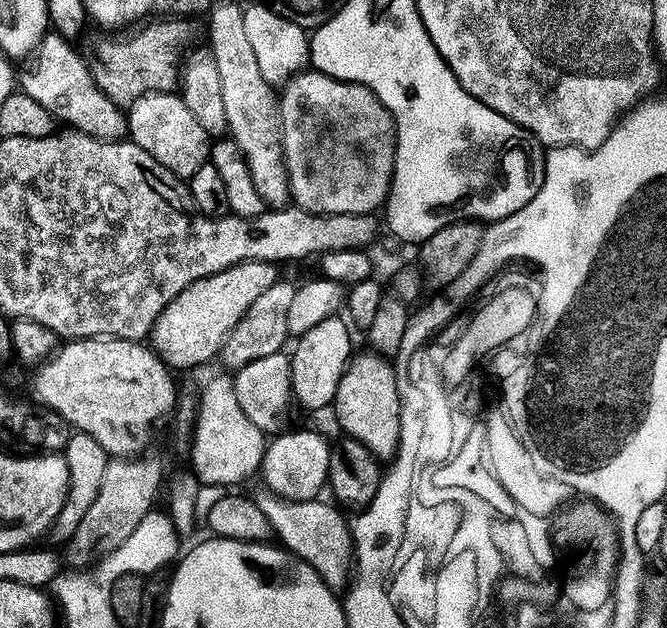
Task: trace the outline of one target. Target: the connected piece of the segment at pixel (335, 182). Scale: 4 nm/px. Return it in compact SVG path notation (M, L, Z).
M305 70L297 76L293 76L279 89L278 103L280 105L280 141L284 151L284 165L288 171L288 191L291 199L297 205L311 212L323 212L325 216L330 214L365 214L375 213L376 207L383 205L388 198L388 191L392 185L394 174L394 162L396 161L396 126L392 123L392 113L387 112L375 94L366 86L355 84L349 80L339 80L325 72Z

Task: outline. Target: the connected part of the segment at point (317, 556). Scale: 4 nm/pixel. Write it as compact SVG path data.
M260 490L254 496L258 510L266 514L275 539L297 560L305 560L333 590L349 587L350 573L354 568L352 530L349 521L339 512L335 503L327 504L324 498L315 500L283 500L273 492Z

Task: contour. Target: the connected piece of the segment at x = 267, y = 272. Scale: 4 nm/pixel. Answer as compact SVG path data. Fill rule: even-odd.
M243 260L241 264L230 266L213 276L202 278L166 310L158 316L150 333L150 344L157 356L173 370L179 368L196 368L207 360L216 360L220 355L220 349L224 347L226 338L238 326L238 322L254 306L254 302L278 279L276 264L267 264L261 260Z

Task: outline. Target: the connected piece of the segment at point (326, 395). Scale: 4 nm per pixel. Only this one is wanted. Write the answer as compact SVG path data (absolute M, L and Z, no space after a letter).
M336 314L330 315L318 322L314 330L306 330L306 334L302 334L295 341L296 349L290 352L292 395L295 403L300 403L308 412L316 412L319 408L327 409L331 405L344 368L354 355L351 336L353 333L349 325L343 319L340 321L338 317Z

